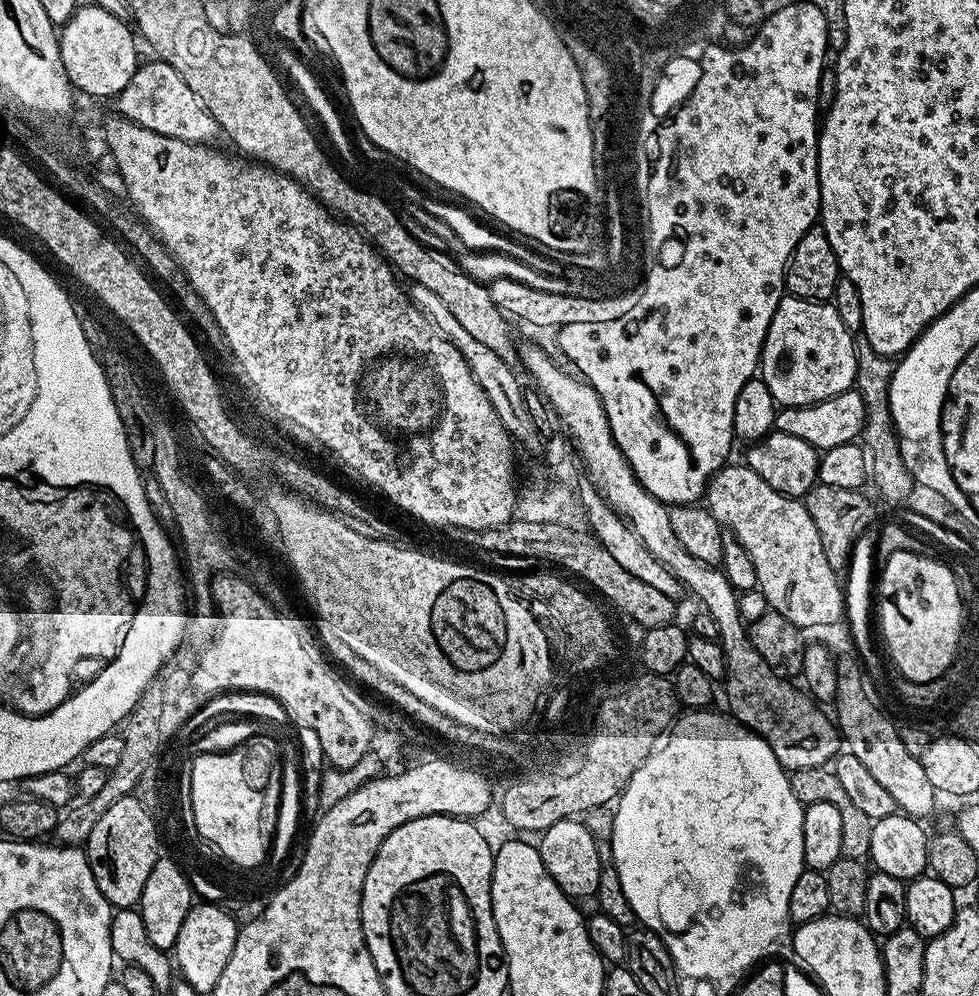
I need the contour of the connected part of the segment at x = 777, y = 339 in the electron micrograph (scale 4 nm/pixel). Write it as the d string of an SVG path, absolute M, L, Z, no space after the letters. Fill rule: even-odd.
M785 295L778 310L774 310L770 330L766 330L758 376L766 382L766 386L770 386L770 394L776 399L777 405L785 408L817 404L826 398L834 398L834 394L849 391L856 382L856 341L842 318L838 318L835 304Z

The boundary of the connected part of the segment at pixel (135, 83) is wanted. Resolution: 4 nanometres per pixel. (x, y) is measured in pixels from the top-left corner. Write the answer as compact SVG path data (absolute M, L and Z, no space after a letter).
M152 58L149 64L141 63L136 73L126 82L126 86L115 97L115 111L125 116L130 122L150 130L154 134L162 134L166 138L178 138L191 144L211 145L215 136L221 135L218 122L202 106L202 98L182 82L182 74L174 70L165 60Z

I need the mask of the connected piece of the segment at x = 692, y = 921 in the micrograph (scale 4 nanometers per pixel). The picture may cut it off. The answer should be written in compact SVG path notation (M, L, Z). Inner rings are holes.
M688 710L676 720L670 735L663 741L665 744L661 743L644 761L619 795L613 818L611 863L615 865L618 878L621 879L626 901L633 908L637 921L654 934L658 934L658 938L662 938L681 977L688 979L689 976L692 980L728 980L739 972L747 973L753 966L759 965L767 957L764 955L771 950L772 943L779 938L784 924L789 923L790 893L794 890L794 882L798 882L798 874L802 874L806 867L802 850L802 818L805 805L800 804L798 798L794 798L794 790L790 790L788 781L789 773L779 764L773 750L770 750L770 746L761 736L756 736L743 724L736 723L735 719L727 715L719 716L712 711Z

